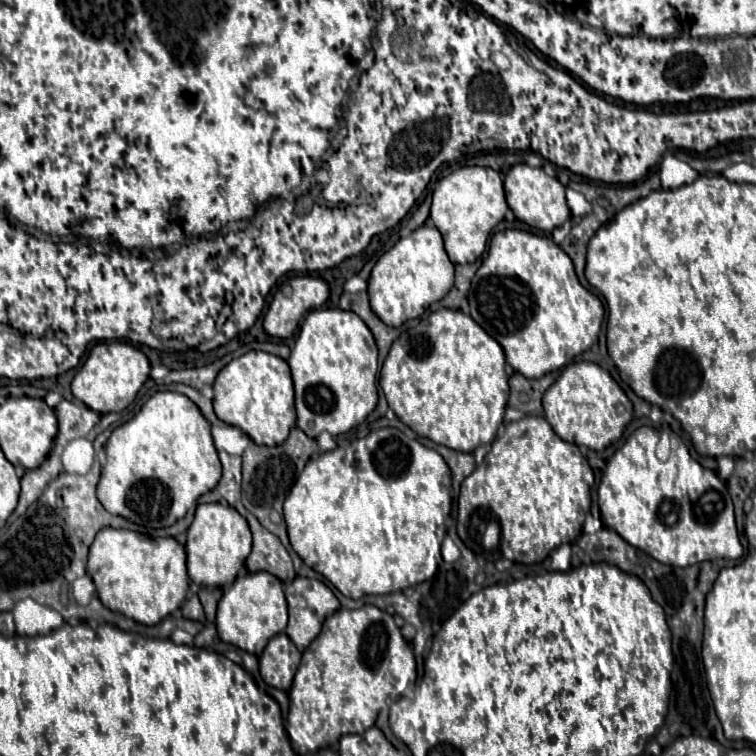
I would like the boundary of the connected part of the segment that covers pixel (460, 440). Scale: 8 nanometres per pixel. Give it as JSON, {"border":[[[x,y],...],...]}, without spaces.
{"border":[[[439,309],[421,319],[417,327],[401,333],[395,345],[391,345],[391,353],[381,367],[379,385],[389,407],[405,425],[409,425],[419,437],[427,437],[433,443],[455,451],[473,451],[489,445],[503,425],[509,399],[503,347],[459,309]]]}

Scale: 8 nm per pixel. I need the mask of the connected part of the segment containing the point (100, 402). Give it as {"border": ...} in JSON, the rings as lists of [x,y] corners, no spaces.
{"border":[[[103,341],[97,343],[91,351],[75,379],[71,381],[73,395],[83,401],[89,409],[97,413],[111,413],[111,411],[123,411],[133,399],[137,397],[141,385],[147,381],[151,371],[149,359],[135,349],[133,345],[125,341]]]}

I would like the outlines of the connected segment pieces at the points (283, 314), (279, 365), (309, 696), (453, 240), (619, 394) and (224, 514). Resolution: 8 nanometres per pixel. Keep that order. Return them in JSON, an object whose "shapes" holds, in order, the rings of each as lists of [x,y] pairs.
{"shapes":[[[[297,275],[279,285],[273,301],[265,313],[263,327],[267,335],[291,337],[307,311],[325,305],[329,299],[329,285],[321,277]]],[[[249,351],[229,365],[225,365],[213,384],[215,415],[239,429],[243,429],[255,443],[281,445],[295,427],[293,379],[285,359],[267,351]]],[[[363,605],[359,609],[339,609],[329,615],[321,627],[321,633],[303,651],[301,665],[295,673],[289,689],[289,713],[285,720],[286,731],[293,749],[300,755],[314,752],[321,747],[337,749],[339,737],[347,733],[363,733],[373,727],[379,709],[385,705],[391,689],[399,681],[399,689],[407,689],[409,681],[417,677],[415,657],[411,645],[403,639],[401,629],[395,625],[393,615],[375,607]]],[[[461,167],[439,181],[433,193],[431,221],[441,231],[445,251],[453,263],[475,263],[487,249],[487,239],[493,227],[505,217],[507,209],[503,179],[495,169]]],[[[591,361],[569,363],[551,389],[547,389],[543,395],[543,409],[545,419],[561,439],[575,445],[585,445],[593,451],[601,451],[615,443],[633,417],[633,405],[619,383],[609,375],[607,369]]],[[[201,503],[195,509],[191,527],[187,529],[187,573],[201,587],[231,585],[237,571],[251,553],[251,531],[243,515],[227,503]]]]}

